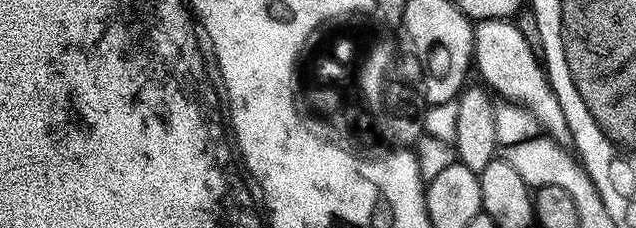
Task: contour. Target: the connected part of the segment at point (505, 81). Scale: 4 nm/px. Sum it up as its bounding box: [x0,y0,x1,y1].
[474,19,571,144]

